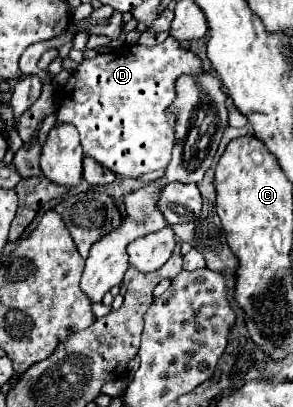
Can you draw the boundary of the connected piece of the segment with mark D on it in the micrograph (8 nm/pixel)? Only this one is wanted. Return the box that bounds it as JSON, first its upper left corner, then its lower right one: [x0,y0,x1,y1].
[57,36,203,178]

